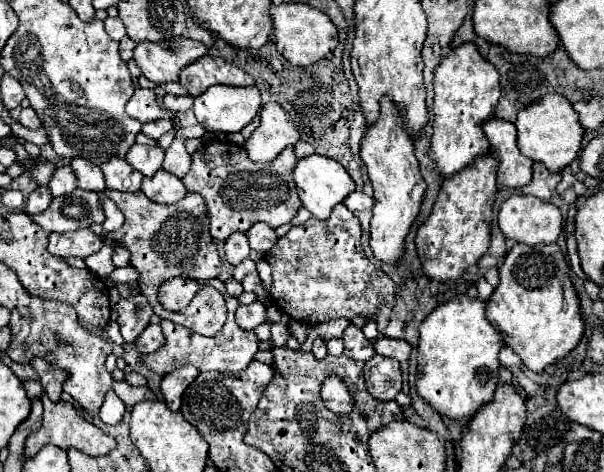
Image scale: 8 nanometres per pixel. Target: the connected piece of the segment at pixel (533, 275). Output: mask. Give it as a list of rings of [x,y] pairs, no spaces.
[[[515,244],[499,266],[499,280],[499,286],[487,300],[487,320],[499,328],[505,344],[521,356],[529,370],[541,372],[581,342],[585,320],[559,244]]]

